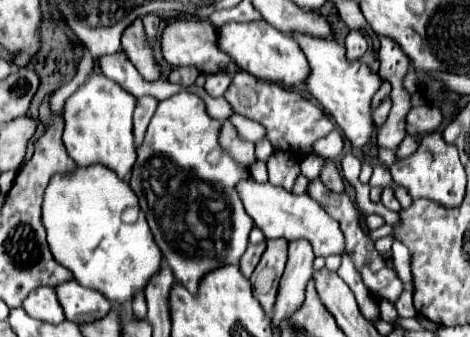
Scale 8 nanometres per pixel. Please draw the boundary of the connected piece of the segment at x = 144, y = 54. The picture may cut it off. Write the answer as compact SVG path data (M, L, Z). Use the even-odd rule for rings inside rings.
M134 20L122 34L122 50L148 82L160 80L160 64L154 58L152 44L144 36L142 20Z

